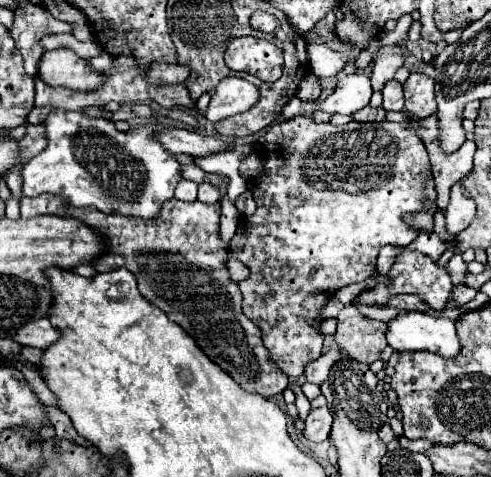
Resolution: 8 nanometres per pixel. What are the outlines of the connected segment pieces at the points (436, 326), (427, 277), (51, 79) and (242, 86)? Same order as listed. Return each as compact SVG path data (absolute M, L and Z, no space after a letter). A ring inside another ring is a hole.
M401 311L395 319L387 321L387 343L395 351L431 351L441 357L455 357L461 351L455 323L451 319L431 317L417 311Z
M403 249L403 253L395 259L391 271L389 271L387 275L379 277L379 285L377 285L375 289L371 289L371 291L361 293L357 299L363 301L363 303L367 303L367 305L375 305L375 303L377 303L377 305L385 305L393 295L413 293L413 295L421 297L421 299L423 299L427 305L431 305L433 309L441 311L441 309L445 307L449 295L451 295L451 289L453 289L453 283L451 283L449 275L447 275L447 271L445 271L443 267L437 267L427 255L423 255L423 253L419 253L419 251ZM387 277L393 279L393 285L387 285L387 283L385 283Z
M71 49L45 51L39 59L39 79L53 87L69 87L77 91L93 91L103 83L103 77L89 69L87 61Z
M227 77L217 85L215 95L211 97L211 103L203 113L203 117L211 123L217 123L235 113L251 109L257 99L259 89L255 85L239 77Z

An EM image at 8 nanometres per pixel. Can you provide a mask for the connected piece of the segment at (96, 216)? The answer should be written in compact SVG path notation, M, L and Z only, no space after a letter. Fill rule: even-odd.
M39 195L21 199L21 217L37 215L59 215L73 217L85 225L97 229L107 241L99 259L91 265L97 273L127 267L137 283L143 297L167 313L167 317L181 325L215 361L227 371L245 391L273 397L281 393L289 377L275 367L261 341L259 327L249 321L241 311L241 291L237 283L229 279L227 271L227 243L219 237L221 205L209 205L201 201L179 201L169 199L163 203L159 219L127 219L125 215L103 215L95 207L67 207L59 195Z

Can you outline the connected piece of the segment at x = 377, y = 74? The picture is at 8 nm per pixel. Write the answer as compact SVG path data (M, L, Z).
M378 38L372 39L364 50L374 55L373 75L371 84L373 91L381 91L387 79L393 79L395 71L403 66L403 55L384 55L380 48L376 47Z

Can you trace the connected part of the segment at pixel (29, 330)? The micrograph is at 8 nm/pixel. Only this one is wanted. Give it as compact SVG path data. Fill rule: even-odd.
M43 317L43 319L31 321L25 327L21 327L15 335L11 335L11 339L17 341L19 345L47 349L51 343L55 343L59 339L59 335L61 333L57 329L53 329L53 325L49 323L49 319Z

